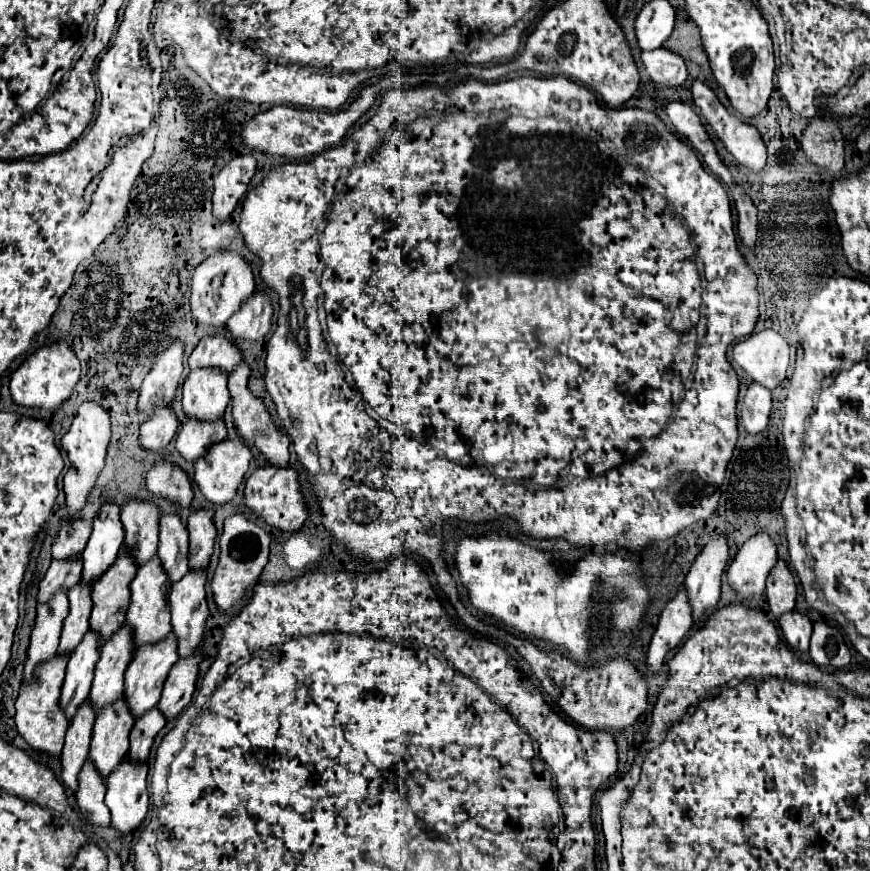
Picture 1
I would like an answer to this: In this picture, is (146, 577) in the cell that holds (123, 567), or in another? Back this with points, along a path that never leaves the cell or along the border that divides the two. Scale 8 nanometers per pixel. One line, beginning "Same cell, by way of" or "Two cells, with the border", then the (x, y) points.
Two cells, with the border (126, 622), (126, 613), (128, 612), (131, 597), (130, 585), (131, 582), (134, 580), (136, 573), (138, 572), (139, 566)

